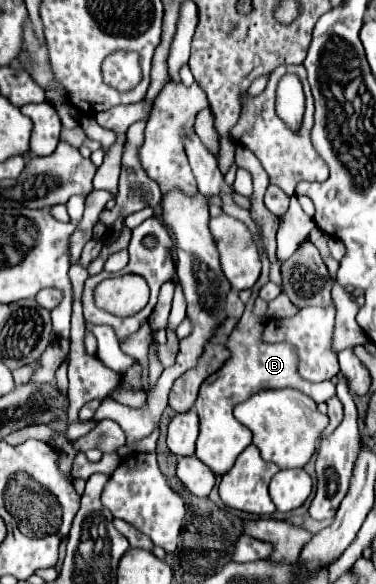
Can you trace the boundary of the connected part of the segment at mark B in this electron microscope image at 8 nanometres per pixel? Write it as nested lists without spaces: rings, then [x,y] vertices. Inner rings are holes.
[[[252,292],[251,300],[245,306],[245,314],[241,316],[237,328],[227,340],[231,358],[223,364],[221,370],[211,374],[201,384],[199,398],[195,402],[199,414],[199,438],[195,456],[219,476],[225,474],[233,466],[235,458],[251,444],[251,430],[233,418],[235,404],[247,400],[249,396],[265,388],[297,388],[303,394],[311,396],[316,403],[325,402],[336,394],[336,387],[330,380],[312,383],[297,374],[297,354],[293,346],[263,342],[264,322],[251,314],[251,306],[257,297],[258,292]]]

